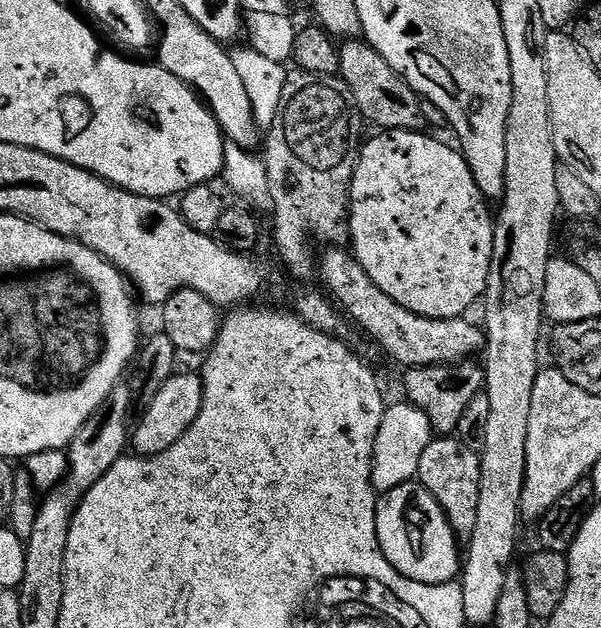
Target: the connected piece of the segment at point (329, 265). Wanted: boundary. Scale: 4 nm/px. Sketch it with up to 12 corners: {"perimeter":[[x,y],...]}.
{"perimeter":[[328,248],[327,293],[398,365],[455,366],[483,351],[467,317],[422,318]]}

